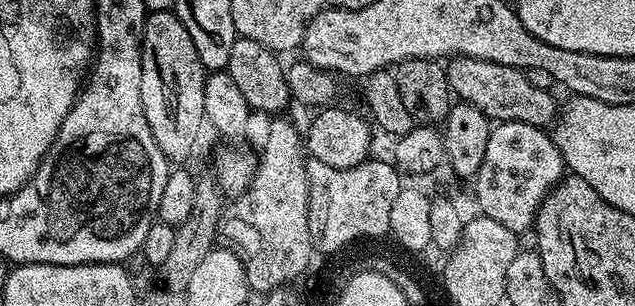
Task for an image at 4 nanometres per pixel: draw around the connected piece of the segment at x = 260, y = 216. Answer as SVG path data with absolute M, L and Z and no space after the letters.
M278 115L266 129L266 146L258 157L258 172L250 186L237 194L218 220L218 237L244 263L251 290L269 288L285 277L299 280L310 265L312 242L308 227L308 154L304 137L286 115Z

